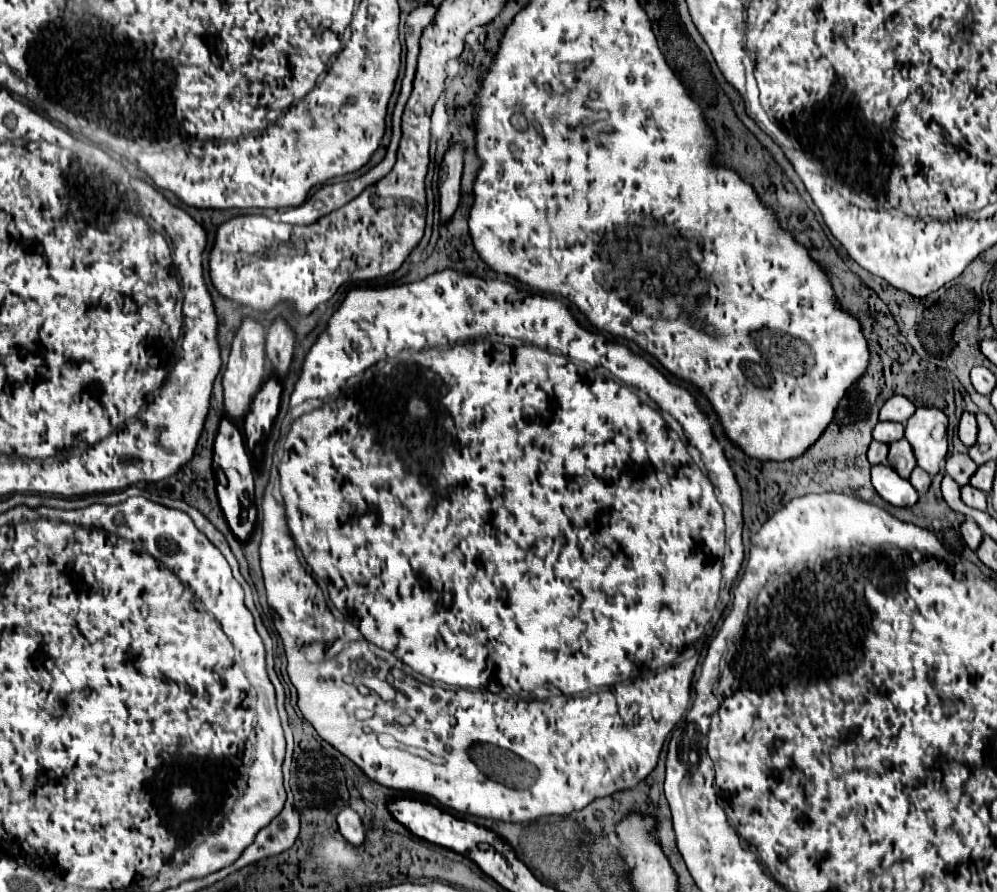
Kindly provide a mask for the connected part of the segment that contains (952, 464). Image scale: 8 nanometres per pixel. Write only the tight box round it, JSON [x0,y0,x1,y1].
[945,453,975,485]

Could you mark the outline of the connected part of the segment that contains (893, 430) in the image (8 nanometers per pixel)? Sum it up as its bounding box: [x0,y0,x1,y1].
[873,423,905,443]

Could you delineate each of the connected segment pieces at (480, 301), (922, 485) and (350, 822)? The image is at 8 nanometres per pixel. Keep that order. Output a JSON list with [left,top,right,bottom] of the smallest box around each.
[[261,269,743,823],[909,467,931,495],[337,807,365,847]]

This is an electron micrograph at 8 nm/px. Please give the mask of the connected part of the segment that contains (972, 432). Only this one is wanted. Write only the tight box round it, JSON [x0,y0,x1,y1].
[959,413,977,447]

